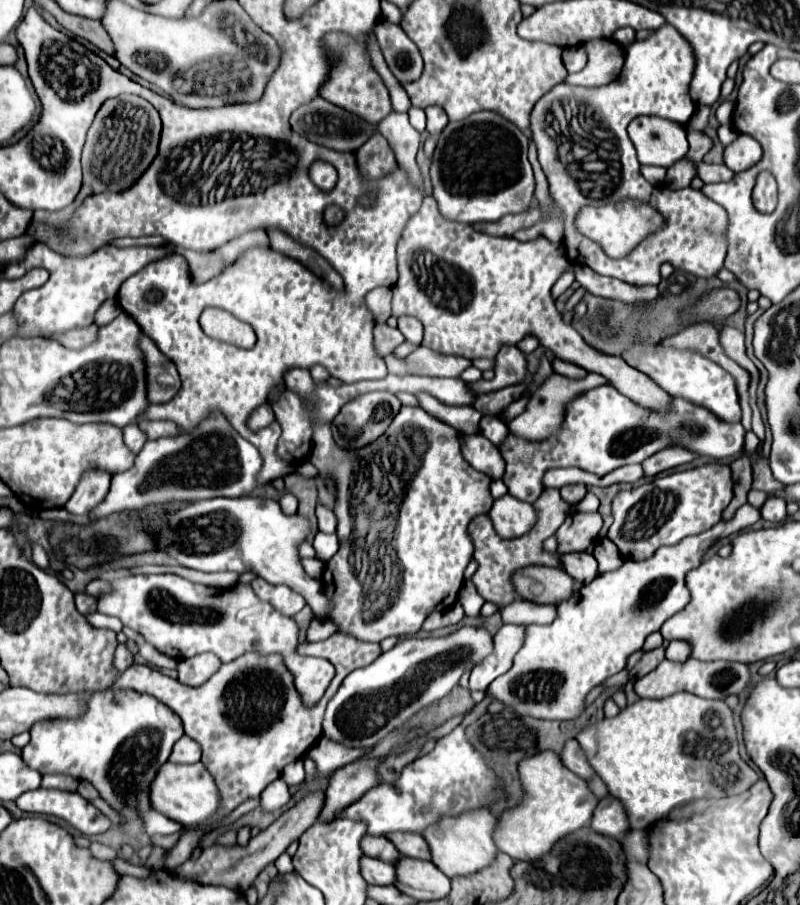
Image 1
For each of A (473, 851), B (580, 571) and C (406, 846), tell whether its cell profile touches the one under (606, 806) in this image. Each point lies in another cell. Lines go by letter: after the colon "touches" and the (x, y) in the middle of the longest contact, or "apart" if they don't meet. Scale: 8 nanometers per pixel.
A: apart
B: apart
C: apart

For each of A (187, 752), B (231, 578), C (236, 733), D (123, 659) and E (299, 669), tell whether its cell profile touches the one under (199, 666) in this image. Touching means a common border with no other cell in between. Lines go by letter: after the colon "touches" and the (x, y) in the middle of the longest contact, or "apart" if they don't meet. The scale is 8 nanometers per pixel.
A: apart
B: apart
C: touches (202, 683)
D: apart
E: touches (202, 653)

